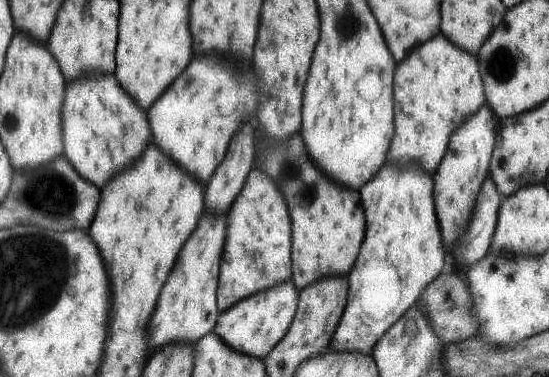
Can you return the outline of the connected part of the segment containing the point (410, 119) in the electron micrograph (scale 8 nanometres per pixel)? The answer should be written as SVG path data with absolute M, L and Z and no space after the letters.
M437 33L397 63L393 101L395 135L387 159L397 165L399 161L415 162L433 175L447 150L451 133L486 101L476 55L463 51L443 33Z

